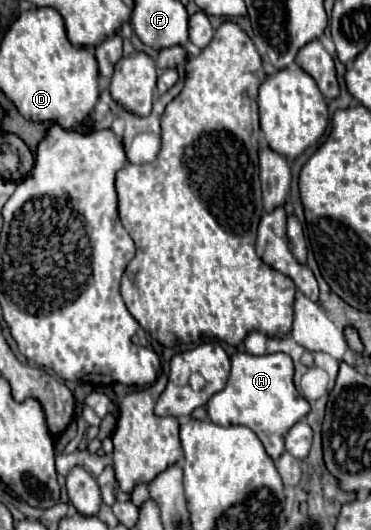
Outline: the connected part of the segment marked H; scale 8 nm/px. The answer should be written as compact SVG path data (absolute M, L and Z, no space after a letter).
M238 352L232 356L232 372L224 390L216 392L206 404L208 416L220 426L248 426L264 444L268 456L278 460L284 454L288 430L310 412L310 404L294 388L294 364L288 354L252 356Z

